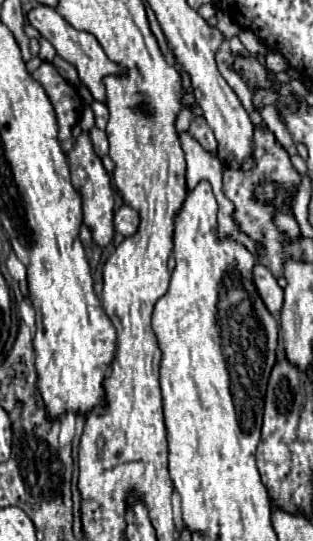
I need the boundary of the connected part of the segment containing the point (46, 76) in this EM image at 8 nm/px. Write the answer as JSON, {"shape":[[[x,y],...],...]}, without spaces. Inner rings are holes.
{"shape":[[[43,61],[41,67],[33,71],[33,79],[45,87],[45,91],[55,107],[57,123],[59,123],[59,141],[67,141],[83,113],[83,101],[81,101],[77,89],[71,87],[57,73],[53,63],[47,63],[47,61]]]}

